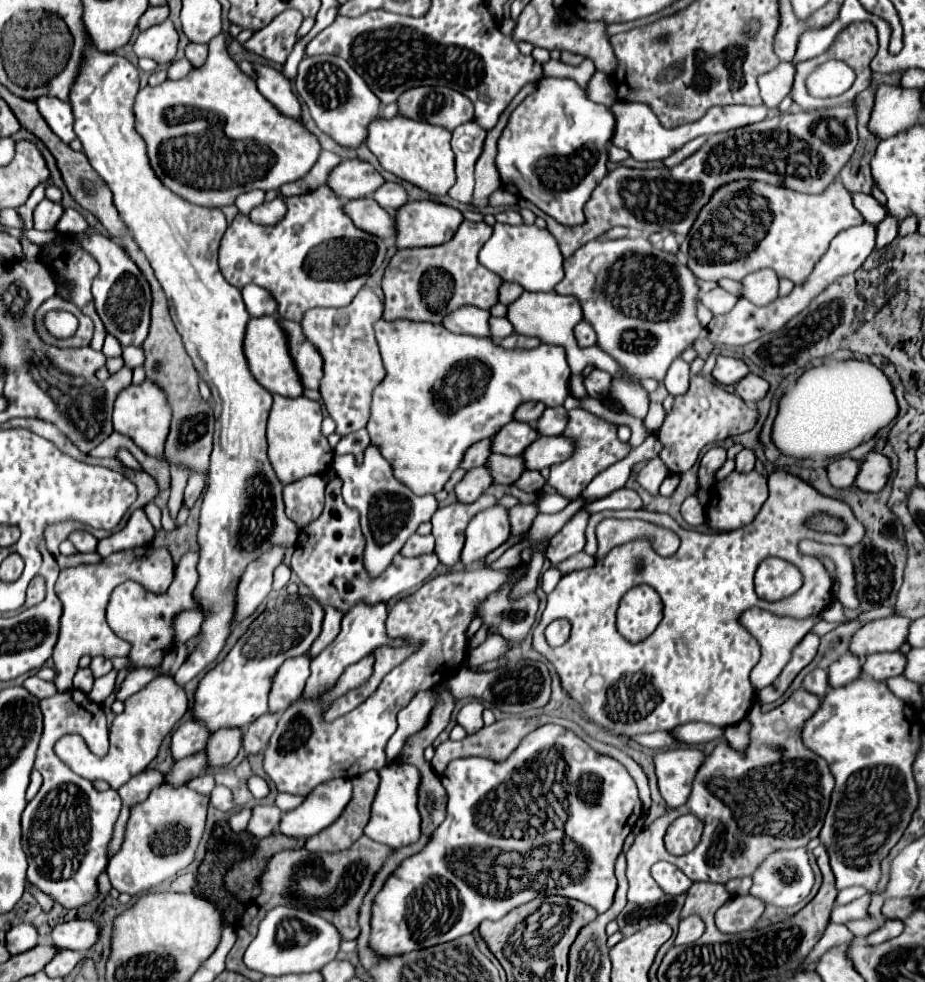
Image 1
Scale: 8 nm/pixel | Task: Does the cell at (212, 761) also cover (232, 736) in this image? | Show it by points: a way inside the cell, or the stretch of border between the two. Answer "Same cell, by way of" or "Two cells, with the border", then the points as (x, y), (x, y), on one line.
Same cell, by way of (224, 749)

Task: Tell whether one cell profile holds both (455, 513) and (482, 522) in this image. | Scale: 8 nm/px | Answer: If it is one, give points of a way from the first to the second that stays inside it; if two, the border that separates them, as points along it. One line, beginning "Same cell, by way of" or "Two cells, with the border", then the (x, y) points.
Two cells, with the border (460, 561), (469, 521), (477, 513), (496, 505), (498, 502)

